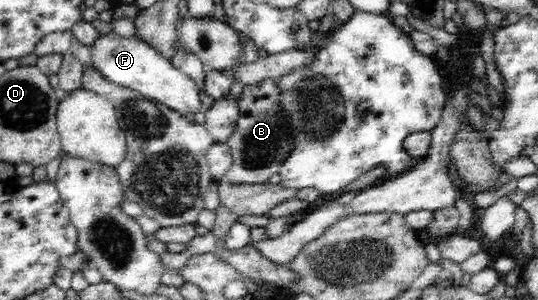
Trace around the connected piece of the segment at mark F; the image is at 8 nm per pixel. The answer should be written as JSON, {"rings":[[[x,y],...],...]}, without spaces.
{"rings":[[[113,32],[101,35],[92,43],[90,49],[94,64],[92,68],[95,68],[104,80],[127,87],[143,95],[144,98],[162,103],[183,115],[197,114],[203,108],[202,90],[199,89],[195,80],[188,77],[182,70],[175,68],[170,59],[161,56],[150,44],[139,40],[136,36],[121,37]]]}

